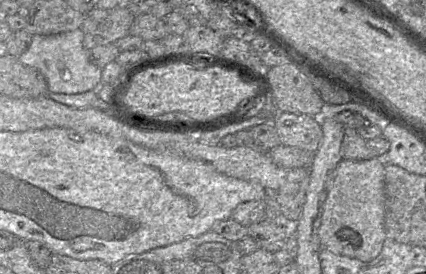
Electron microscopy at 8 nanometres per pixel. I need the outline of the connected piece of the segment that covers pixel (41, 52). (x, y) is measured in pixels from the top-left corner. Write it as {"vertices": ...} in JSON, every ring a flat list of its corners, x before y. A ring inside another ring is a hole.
{"vertices":[[78,28,61,34,32,35,29,48,17,58,43,75,49,93,79,94,97,90,102,84,102,68,89,61,88,51,83,45,83,32]]}

